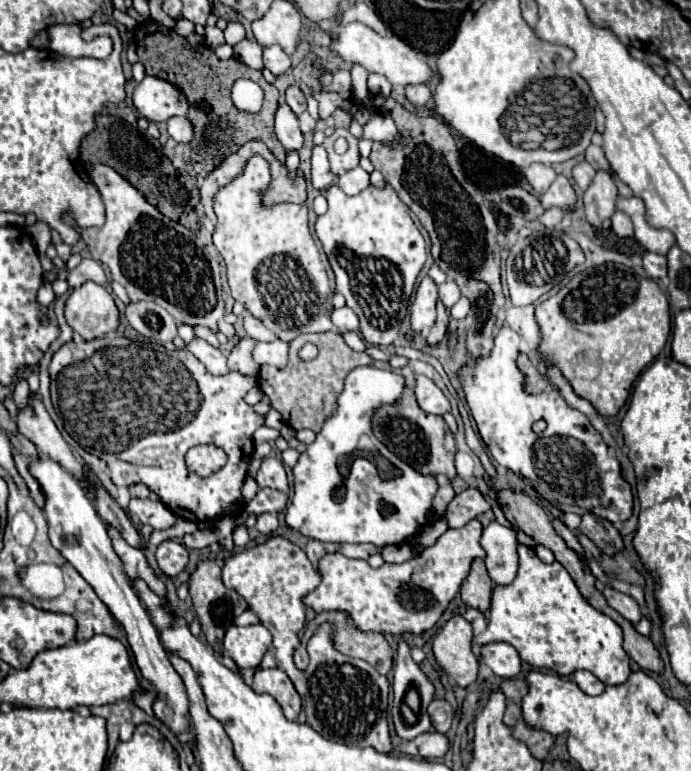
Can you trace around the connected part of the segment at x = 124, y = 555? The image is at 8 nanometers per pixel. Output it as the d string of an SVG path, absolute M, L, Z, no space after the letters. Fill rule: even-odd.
M110 528L108 530L110 538L112 538L112 544L114 544L114 552L118 554L118 558L122 560L122 566L124 566L124 572L128 578L144 578L148 582L148 586L152 590L156 590L156 594L160 596L166 596L166 588L164 584L160 582L160 578L154 574L154 570L150 568L146 556L142 550L136 550L132 548L130 544L126 544L126 540L118 534L118 530Z

